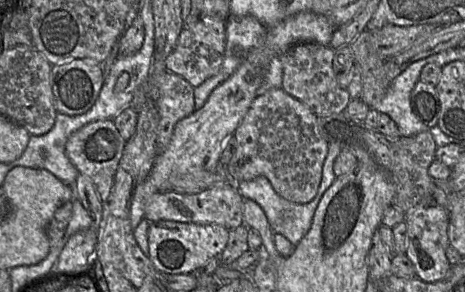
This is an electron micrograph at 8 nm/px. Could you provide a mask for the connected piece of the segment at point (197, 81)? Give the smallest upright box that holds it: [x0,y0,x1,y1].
[165,16,227,88]

